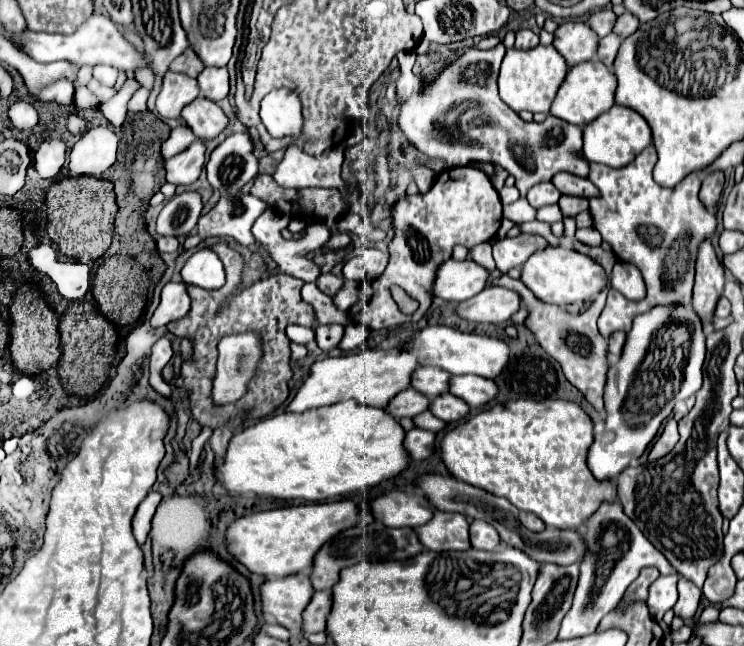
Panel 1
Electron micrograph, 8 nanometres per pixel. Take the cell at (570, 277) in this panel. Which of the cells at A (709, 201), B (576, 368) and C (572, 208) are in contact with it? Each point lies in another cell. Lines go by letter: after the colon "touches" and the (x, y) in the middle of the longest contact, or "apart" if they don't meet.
A: apart
B: touches (539, 298)
C: apart

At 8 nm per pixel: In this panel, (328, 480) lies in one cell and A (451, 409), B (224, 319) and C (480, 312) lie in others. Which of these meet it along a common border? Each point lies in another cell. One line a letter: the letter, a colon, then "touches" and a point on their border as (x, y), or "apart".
A: apart
B: touches (263, 418)
C: apart

